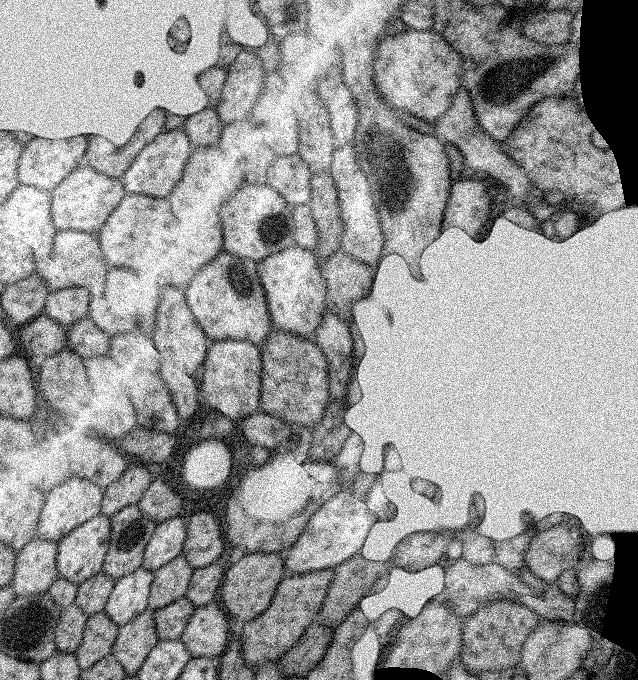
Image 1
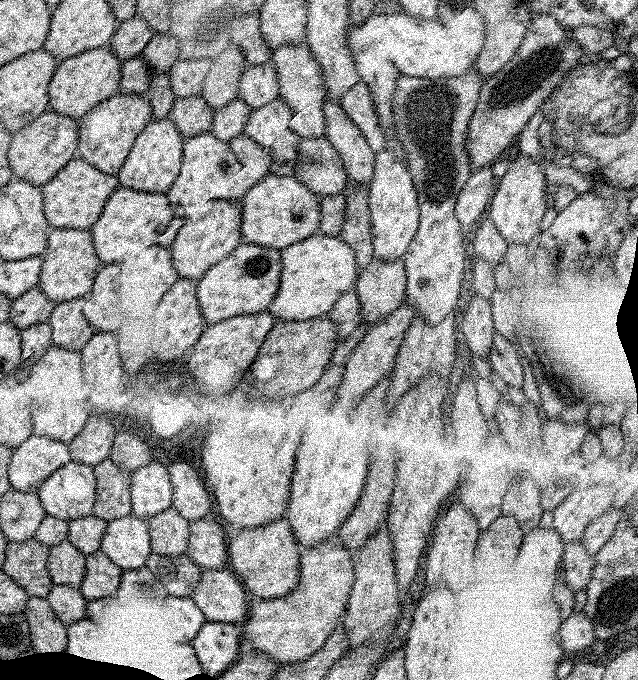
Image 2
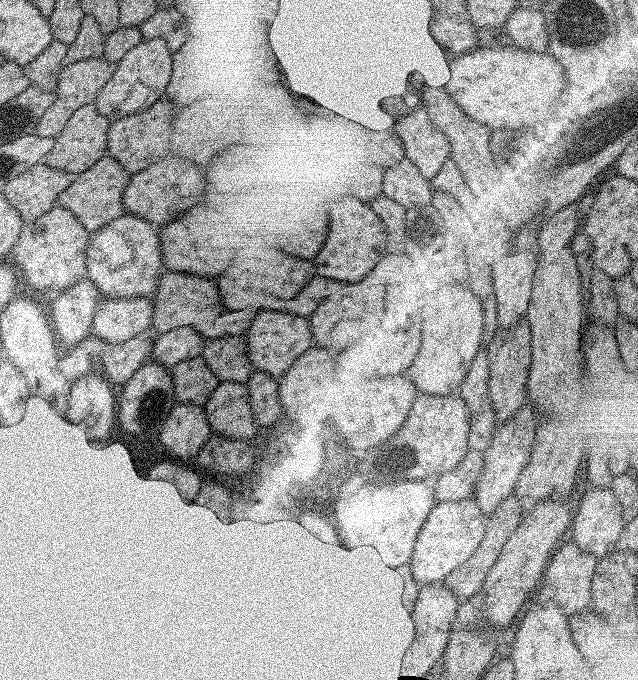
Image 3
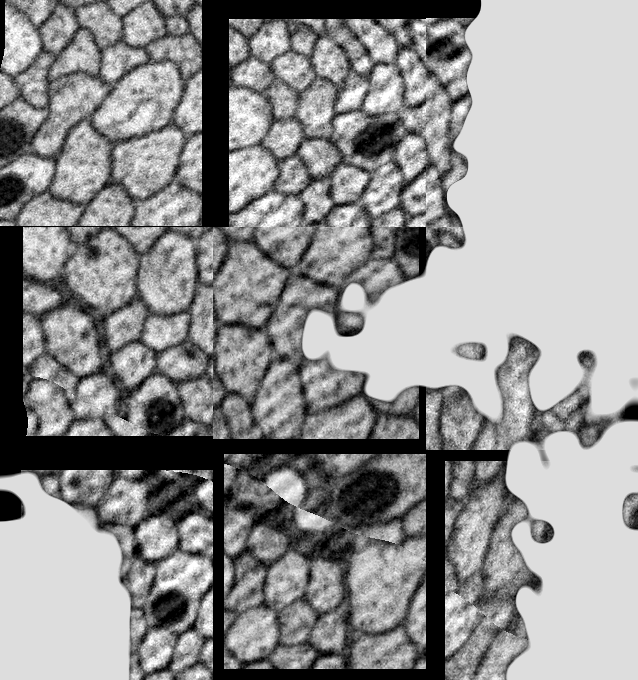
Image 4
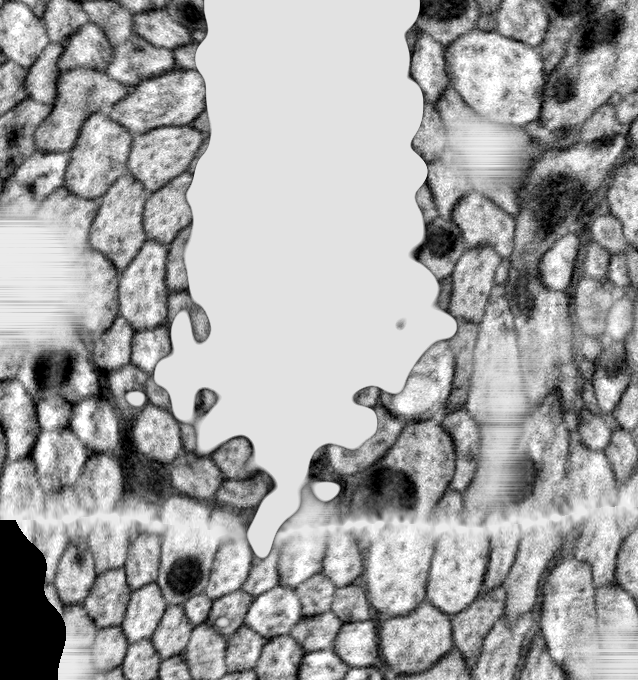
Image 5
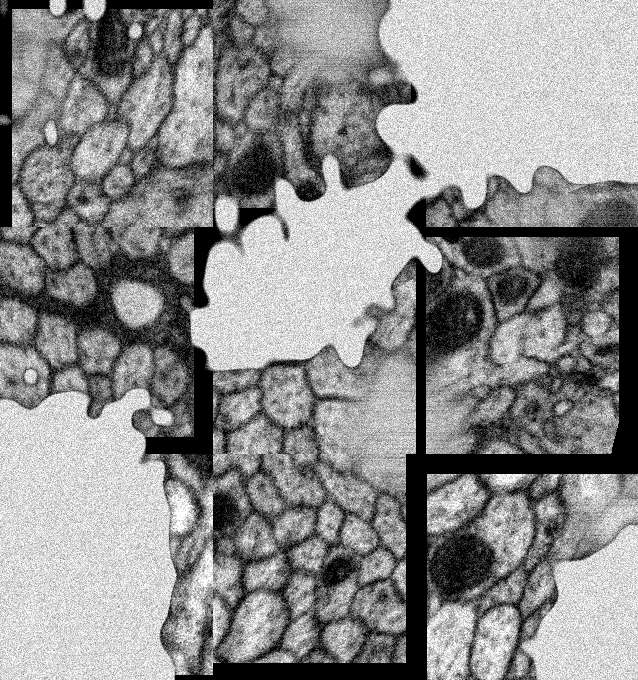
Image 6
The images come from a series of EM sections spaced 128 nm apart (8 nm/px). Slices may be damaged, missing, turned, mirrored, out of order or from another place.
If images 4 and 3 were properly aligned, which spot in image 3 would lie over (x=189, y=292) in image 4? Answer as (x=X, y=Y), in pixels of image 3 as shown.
(x=140, y=280)

